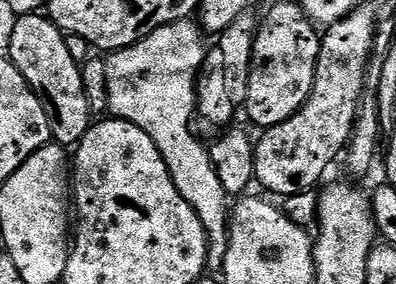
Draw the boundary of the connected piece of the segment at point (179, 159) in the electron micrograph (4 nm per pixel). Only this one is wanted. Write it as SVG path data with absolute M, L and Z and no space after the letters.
M192 18L163 25L135 45L114 51L105 59L106 83L108 110L116 118L139 125L155 141L175 189L203 221L209 242L208 266L220 268L229 244L231 196L223 189L223 181L219 181L209 147L197 140L192 127L193 115L198 114L198 78L207 52L204 37L202 28Z

